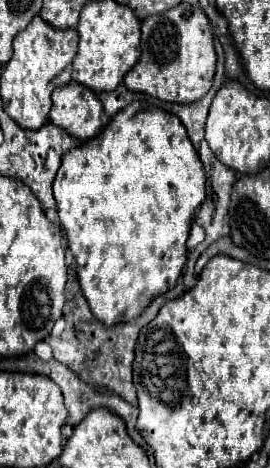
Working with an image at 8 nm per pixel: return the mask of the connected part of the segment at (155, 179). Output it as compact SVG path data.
M153 106L133 116L121 110L91 140L63 154L53 182L57 212L67 234L69 250L77 260L77 276L83 296L95 318L107 326L127 322L159 294L171 290L187 260L187 236L193 216L205 200L205 170L195 148L173 114Z

